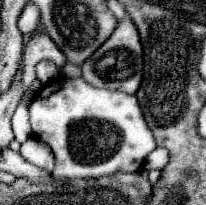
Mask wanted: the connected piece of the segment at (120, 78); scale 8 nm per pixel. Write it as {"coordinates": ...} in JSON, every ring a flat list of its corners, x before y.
{"coordinates":[[124,17,118,23,116,31,98,47,98,51,94,51,94,55,90,59,86,59,80,65,80,69,82,69,82,79,94,87,116,89,116,91,134,95,142,81,142,65,144,65,144,59,142,59,138,31,134,29,134,23,130,21,130,17]]}

